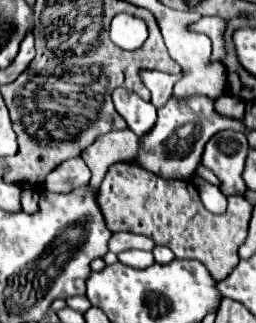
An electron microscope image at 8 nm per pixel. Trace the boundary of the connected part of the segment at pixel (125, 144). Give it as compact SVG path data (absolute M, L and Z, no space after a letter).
M128 128L108 132L102 138L98 138L90 148L86 148L82 152L82 158L92 172L90 184L94 188L98 188L100 182L104 180L106 170L112 164L116 164L120 160L128 162L130 156L134 156L136 152L138 152L138 136L134 132L130 132Z

